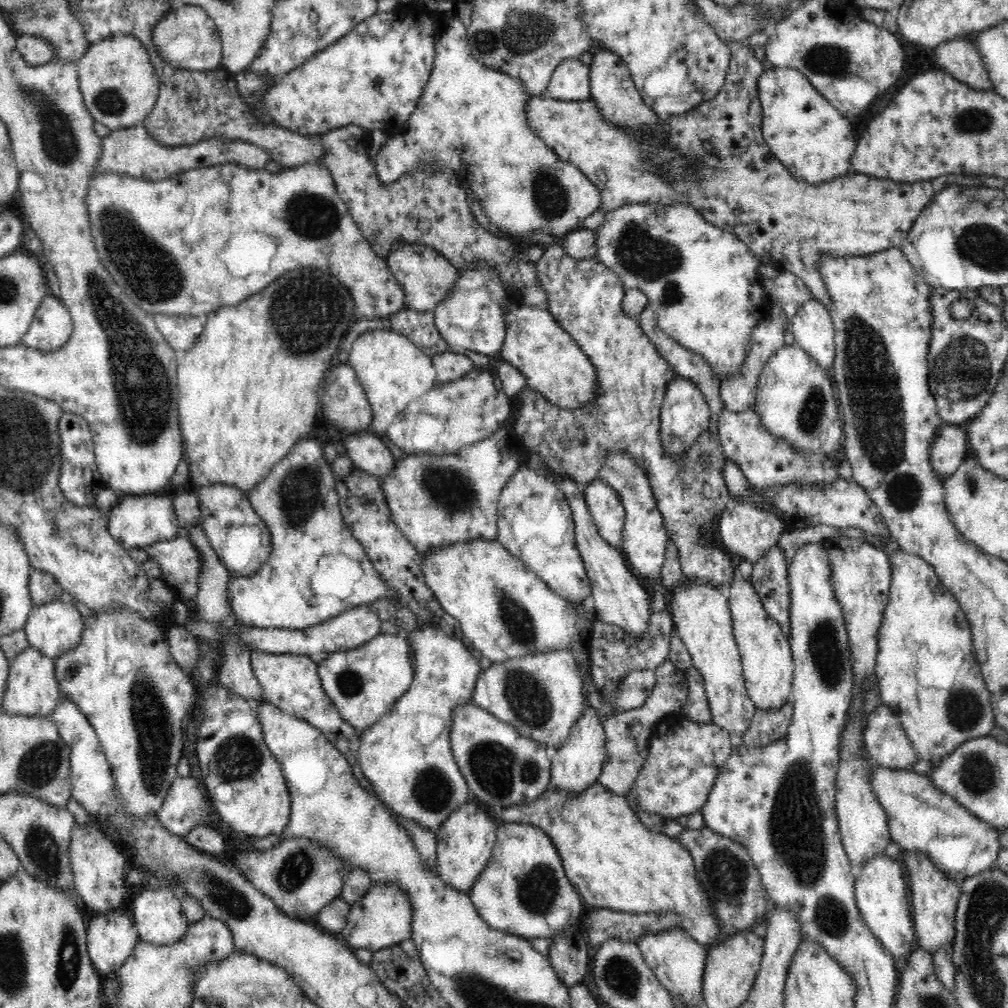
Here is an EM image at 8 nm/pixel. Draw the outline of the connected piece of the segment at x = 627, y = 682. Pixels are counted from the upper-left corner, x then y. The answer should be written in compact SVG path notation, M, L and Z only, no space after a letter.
M636 669L622 678L618 692L612 698L614 709L622 712L642 706L656 684L655 676L655 669Z

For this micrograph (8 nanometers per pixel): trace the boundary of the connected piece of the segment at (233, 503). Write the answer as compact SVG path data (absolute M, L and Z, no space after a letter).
M208 485L201 486L193 489L198 494L200 499L200 511L202 511L202 526L206 537L210 541L213 550L218 557L222 556L222 546L228 538L228 530L230 528L238 528L238 526L246 526L246 524L252 524L252 526L258 526L260 532L262 532L262 544L260 548L256 550L256 560L242 572L236 572L231 574L232 577L240 578L240 576L252 576L264 562L267 562L272 552L271 535L266 527L266 523L260 519L260 516L254 511L252 504L248 501L247 496L238 488L232 485Z

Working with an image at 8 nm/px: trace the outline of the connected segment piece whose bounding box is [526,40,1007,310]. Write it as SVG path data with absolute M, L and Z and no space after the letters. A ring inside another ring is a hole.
M748 40L741 42L733 41L732 43L728 43L727 46L731 51L728 75L725 77L725 84L716 95L716 98L702 102L700 106L697 106L694 110L690 110L690 112L687 112L686 114L665 115L660 118L661 123L659 124L659 130L665 130L665 132L667 132L665 134L666 143L668 143L670 147L674 147L674 149L678 151L678 155L682 155L684 159L689 159L691 162L699 164L699 174L703 176L703 179L700 179L699 181L692 181L692 179L672 179L672 177L668 177L668 173L664 173L662 169L656 169L654 163L646 163L646 160L648 160L649 155L651 154L651 149L653 148L653 146L651 146L653 144L652 133L644 133L644 129L622 129L622 127L618 127L606 121L606 119L600 115L596 104L590 99L583 101L559 101L552 98L542 99L540 97L531 96L528 100L528 106L526 106L528 125L530 125L530 129L532 129L538 137L542 138L543 142L546 142L546 145L549 148L552 148L554 152L556 152L556 155L560 160L568 161L570 164L577 166L592 181L592 184L598 187L601 196L600 210L608 213L612 212L612 210L616 210L616 208L620 208L620 206L624 206L624 204L640 202L659 204L659 206L687 204L688 206L695 208L704 217L706 222L711 222L713 225L727 230L740 238L742 242L745 242L745 245L748 246L752 253L761 259L762 263L772 264L779 270L792 272L792 274L802 278L802 281L805 282L810 292L812 292L813 298L820 302L820 304L823 304L828 310L830 310L832 299L830 298L830 295L828 295L828 288L825 285L824 279L822 279L820 269L818 269L820 268L820 258L824 258L824 256L835 256L836 258L840 256L864 256L892 247L899 247L900 243L906 238L908 231L912 228L916 217L922 212L922 209L935 197L936 193L939 193L940 190L946 188L950 184L976 187L979 189L1002 189L1004 184L1006 184L1007 179L994 178L994 176L988 176L987 174L979 174L976 176L951 174L914 183L900 183L890 180L889 178L872 177L868 174L856 173L853 171L849 171L846 175L840 176L840 178L834 178L834 180L830 180L830 182L818 184L818 186L812 186L807 182L800 182L787 171L787 168L784 168L784 165L774 157L774 155L772 155L772 151L770 151L768 144L763 139L763 132L761 131L763 110L760 99L758 98L758 80L760 80L760 76L766 72L766 69L764 67L765 61L763 60L760 50L749 46ZM600 174L606 176L604 182L600 180Z

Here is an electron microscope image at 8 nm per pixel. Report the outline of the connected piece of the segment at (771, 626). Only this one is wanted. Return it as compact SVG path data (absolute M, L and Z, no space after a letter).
M737 579L726 592L749 699L757 709L778 710L790 701L793 685L795 662L789 638L784 635L777 620L766 612L749 580Z

